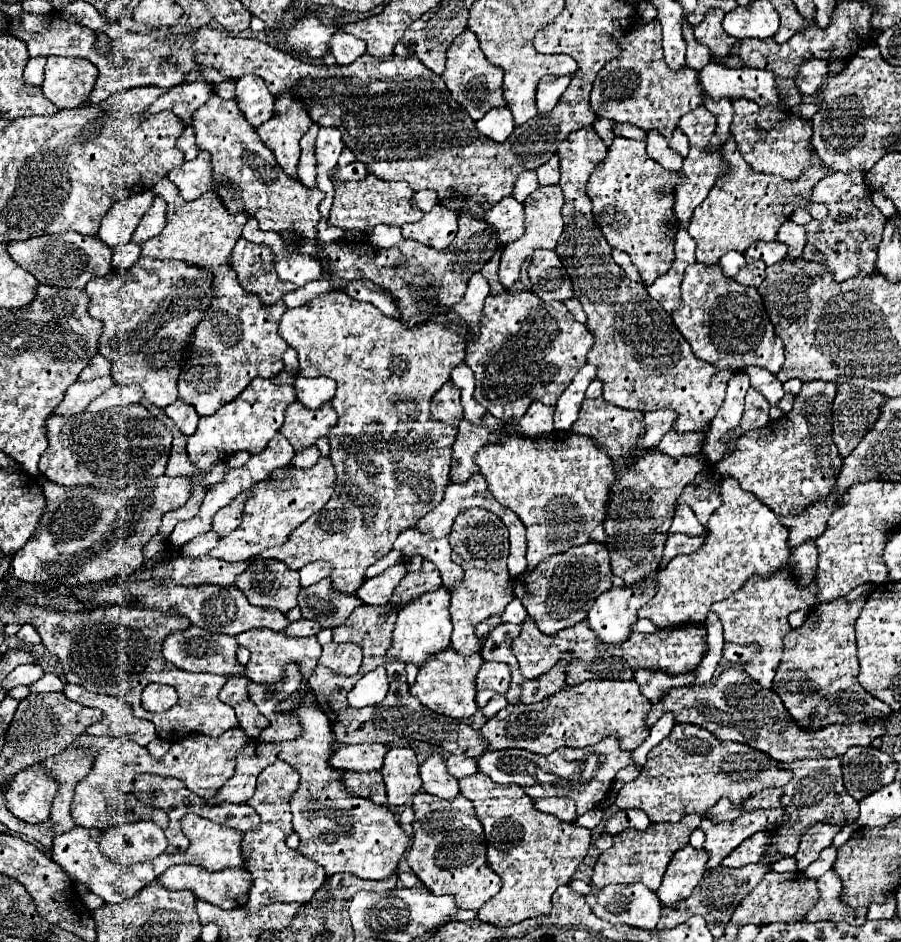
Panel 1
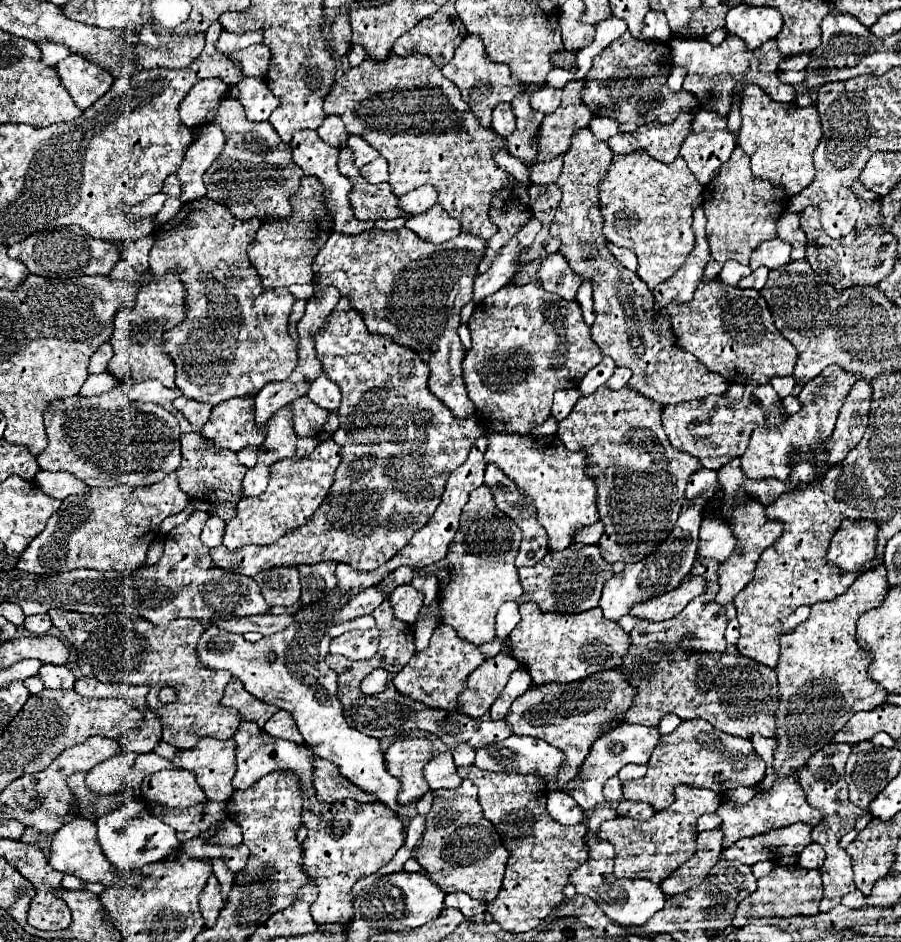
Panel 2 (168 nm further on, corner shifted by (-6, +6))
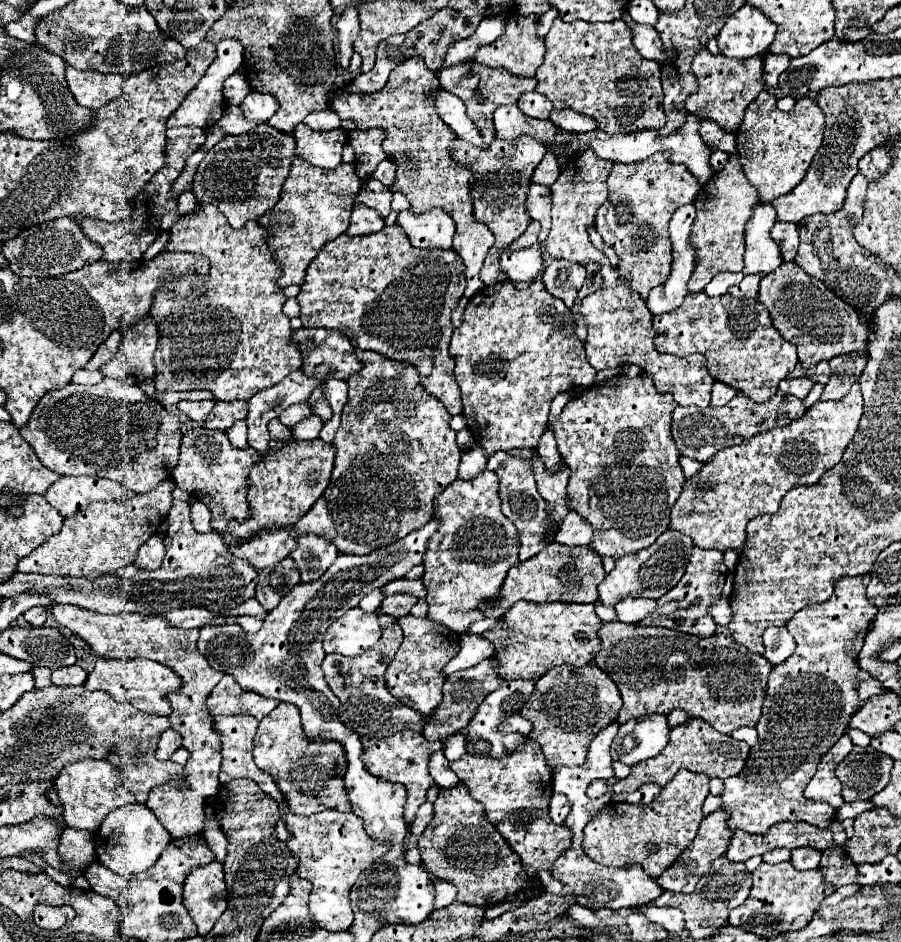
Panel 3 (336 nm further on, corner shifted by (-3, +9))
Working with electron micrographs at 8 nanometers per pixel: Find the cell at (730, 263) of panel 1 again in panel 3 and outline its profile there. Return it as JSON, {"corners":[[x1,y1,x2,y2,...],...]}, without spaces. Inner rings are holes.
{"corners":[[719,272,717,276,713,276,703,292,707,296,723,296,731,286,739,284,739,280,743,280,743,272]]}

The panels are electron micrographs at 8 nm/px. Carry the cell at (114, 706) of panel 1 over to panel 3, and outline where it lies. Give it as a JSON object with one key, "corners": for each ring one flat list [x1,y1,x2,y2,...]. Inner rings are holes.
{"corners":[[133,658,133,660,99,660,95,670,89,672,89,680,85,682,85,688,89,690,103,690,117,700,127,700,133,706,153,712,159,716,169,716,171,714,171,704,169,704,169,694,179,692,183,688,181,676,175,674,175,670,147,660,147,658]]}

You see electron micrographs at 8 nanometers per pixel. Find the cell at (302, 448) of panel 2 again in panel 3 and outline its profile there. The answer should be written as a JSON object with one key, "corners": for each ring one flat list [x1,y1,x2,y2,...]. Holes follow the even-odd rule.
{"corners":[[274,418,269,422,269,433,271,438,281,440,287,445,293,442,291,430,281,424,278,418]]}

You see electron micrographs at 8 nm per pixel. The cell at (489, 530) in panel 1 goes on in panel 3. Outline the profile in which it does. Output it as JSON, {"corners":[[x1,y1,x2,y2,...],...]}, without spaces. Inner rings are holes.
{"corners":[[491,470,479,472,471,480,455,480,449,484,433,502,435,518,439,520,437,532,429,538,427,552,423,558,425,574,423,584,427,586,427,604,429,614,427,618,445,624,449,630,457,634,465,634,465,630,475,622,481,620,481,612,477,612,477,604,483,600,497,598,501,584,507,576,507,570,519,562,519,538,513,522,509,522,501,512,499,500,499,476]]}

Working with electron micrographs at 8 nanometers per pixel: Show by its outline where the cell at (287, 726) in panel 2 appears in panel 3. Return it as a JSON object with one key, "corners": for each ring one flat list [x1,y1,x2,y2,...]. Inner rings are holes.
{"corners":[[281,702,269,716,259,722,253,740,253,760,263,772,273,776,287,800,289,812,311,816,323,810,351,810,343,784,343,776,347,772,345,750,339,746,339,742,333,740,311,740,303,732,299,708,293,704]]}

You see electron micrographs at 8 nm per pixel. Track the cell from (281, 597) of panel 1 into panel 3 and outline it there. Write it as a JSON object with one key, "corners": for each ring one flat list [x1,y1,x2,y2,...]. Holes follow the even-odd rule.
{"corners":[[285,558,283,562,279,562,273,568,259,570,255,598,269,612,281,602,283,596,287,596,291,592,293,586,299,584,299,580,301,578,299,578,297,564,291,558]]}

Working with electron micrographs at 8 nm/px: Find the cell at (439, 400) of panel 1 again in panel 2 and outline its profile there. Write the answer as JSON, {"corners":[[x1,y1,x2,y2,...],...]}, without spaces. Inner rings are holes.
{"corners":[[370,229,358,235,334,231,314,257,312,269,320,283,336,285,340,295,352,299,352,307,364,313,368,331,390,335,396,343,412,347,430,365,430,391,458,417,476,413,462,377,464,347,458,337,460,309,472,299,478,263,484,259,486,241,472,233,434,245,416,237,410,229]]}

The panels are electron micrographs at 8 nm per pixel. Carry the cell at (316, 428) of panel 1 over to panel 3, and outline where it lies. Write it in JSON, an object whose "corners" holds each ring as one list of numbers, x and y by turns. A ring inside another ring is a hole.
{"corners":[[309,416,293,428,293,436,295,440,315,440,321,428,323,428,323,420,319,416]]}

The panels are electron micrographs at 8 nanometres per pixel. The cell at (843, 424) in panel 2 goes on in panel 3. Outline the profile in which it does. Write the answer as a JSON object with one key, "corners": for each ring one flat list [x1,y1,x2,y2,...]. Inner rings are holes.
{"corners":[[855,382,845,398,815,402,807,414,789,424,789,428,773,428,739,446,717,452,703,464,697,476,685,480,681,496,673,506,669,528,691,536,697,548,741,552,747,522,759,514,775,514,791,488,813,486,823,472,833,468,857,432,861,414,863,398]]}

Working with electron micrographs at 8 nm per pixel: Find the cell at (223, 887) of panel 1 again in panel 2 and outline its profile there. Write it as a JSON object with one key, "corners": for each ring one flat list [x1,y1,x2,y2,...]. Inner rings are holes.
{"corners":[[240,845,240,847,230,847,226,849,226,857,222,857,226,867,232,871,232,875,238,875,240,871,244,871,244,865,248,861,248,847]]}

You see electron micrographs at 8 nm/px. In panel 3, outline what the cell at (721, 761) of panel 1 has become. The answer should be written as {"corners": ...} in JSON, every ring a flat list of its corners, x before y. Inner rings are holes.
{"corners":[[691,718,689,722,681,724,681,726,675,726,671,730,671,738,669,738,669,744,665,746,665,750,659,754,659,756,653,756,653,758,647,758,635,766,631,766,631,772,627,778,623,780,617,780,613,784,613,792,615,794,621,794,621,792,635,792,637,788,641,788,641,784,659,784,659,786,665,786,677,770,685,768,685,770,693,770,693,772,703,772,707,774,709,778,731,778,731,776,737,776,741,772,741,768,745,766,745,760,747,760,747,754,749,754,749,746,745,742,737,742,733,740,731,736,727,734,721,734,717,732,715,728,711,728,705,720,701,718]]}

